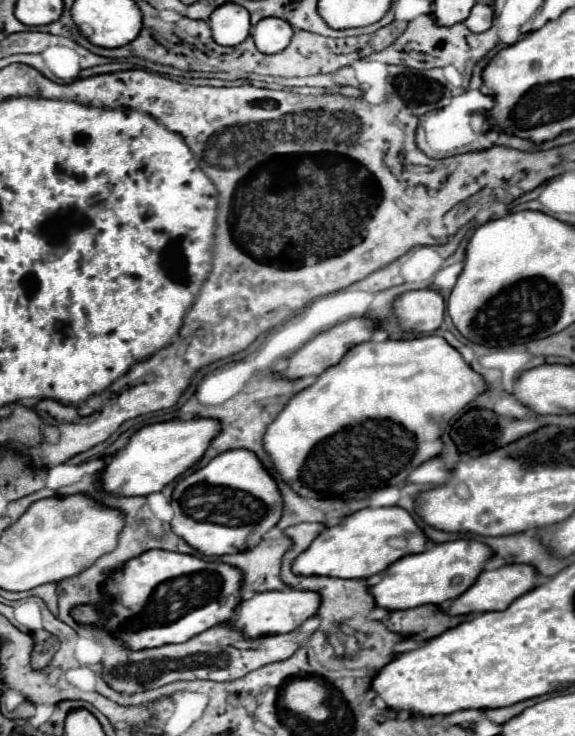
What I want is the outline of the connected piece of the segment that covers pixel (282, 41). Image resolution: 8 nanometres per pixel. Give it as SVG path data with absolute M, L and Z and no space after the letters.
M266 17L252 27L252 37L256 41L256 47L266 55L274 55L286 49L292 39L292 33L294 33L292 25L278 17Z

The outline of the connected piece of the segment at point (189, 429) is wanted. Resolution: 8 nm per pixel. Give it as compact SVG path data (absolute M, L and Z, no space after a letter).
M206 417L164 421L136 431L126 447L120 449L104 467L102 481L106 491L114 495L150 495L162 491L202 459L202 453L206 453L206 445L210 445L210 437L214 437L214 433L218 433L218 421L210 421Z

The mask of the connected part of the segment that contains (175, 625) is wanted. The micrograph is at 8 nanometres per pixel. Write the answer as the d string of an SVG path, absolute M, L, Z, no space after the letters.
M152 549L142 553L136 559L130 559L122 571L110 575L106 581L106 591L114 597L110 605L110 613L104 615L100 609L82 605L72 611L72 617L78 623L92 623L98 625L104 617L106 619L106 629L110 635L122 639L130 649L148 649L148 647L160 647L166 643L184 643L194 635L204 633L206 629L220 625L230 617L234 611L234 605L238 605L238 585L242 585L242 573L234 569L232 565L220 563L220 561L204 561L194 555L184 555L184 553L172 553L172 551L162 551L162 549Z

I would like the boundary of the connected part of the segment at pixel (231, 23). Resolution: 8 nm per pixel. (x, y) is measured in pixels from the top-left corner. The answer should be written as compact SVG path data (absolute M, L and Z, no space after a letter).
M220 5L208 19L212 37L218 45L240 45L250 33L250 13L240 5Z

